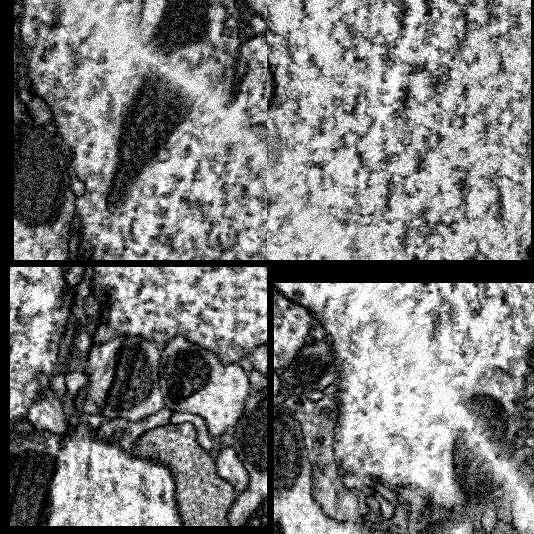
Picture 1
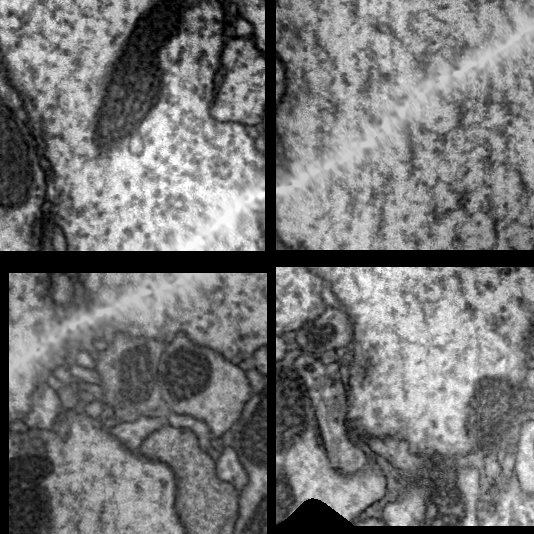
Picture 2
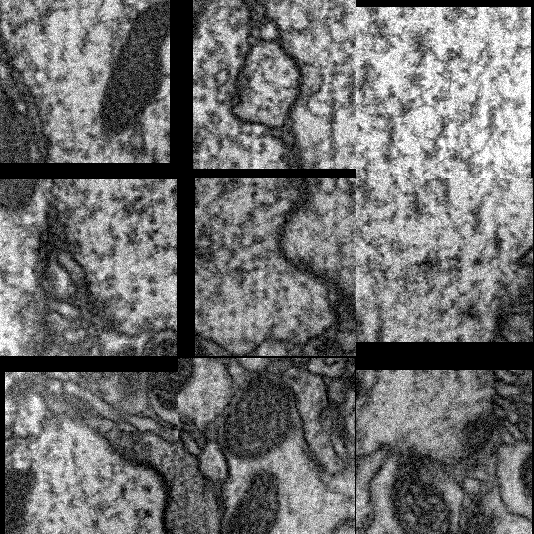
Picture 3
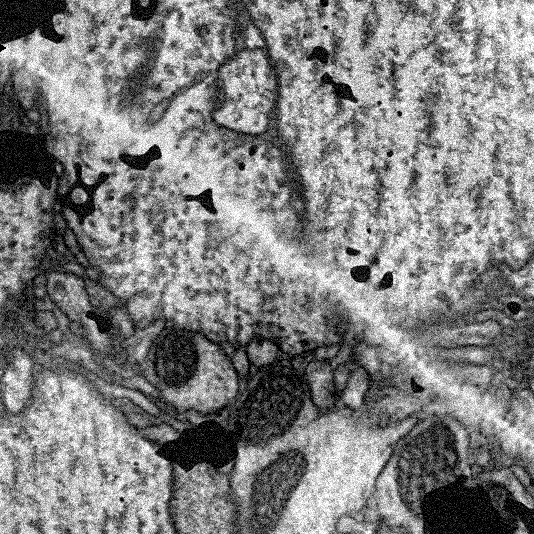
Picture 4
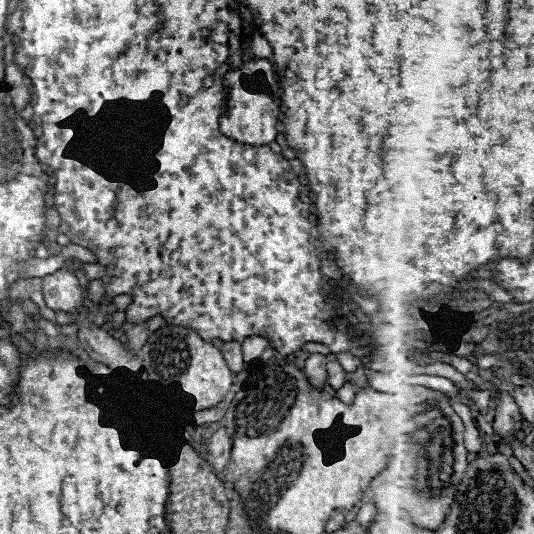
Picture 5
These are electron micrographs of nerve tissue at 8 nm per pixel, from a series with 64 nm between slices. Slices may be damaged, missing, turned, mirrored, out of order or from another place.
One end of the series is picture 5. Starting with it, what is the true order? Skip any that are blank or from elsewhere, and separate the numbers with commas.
5, 4, 3, 2, 1

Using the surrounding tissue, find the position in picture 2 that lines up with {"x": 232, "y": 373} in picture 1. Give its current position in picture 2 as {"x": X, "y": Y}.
{"x": 233, "y": 379}

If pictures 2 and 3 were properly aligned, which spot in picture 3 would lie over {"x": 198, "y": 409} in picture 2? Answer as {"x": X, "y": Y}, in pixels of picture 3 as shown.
{"x": 181, "y": 409}

